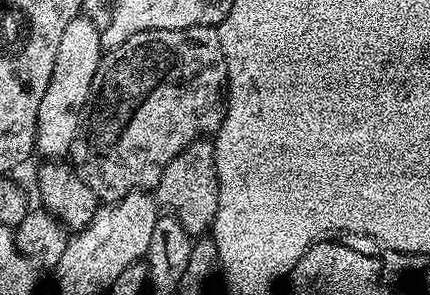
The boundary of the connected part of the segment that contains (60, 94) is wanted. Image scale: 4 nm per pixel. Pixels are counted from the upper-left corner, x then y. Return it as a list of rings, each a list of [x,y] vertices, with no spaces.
[[[83,17],[70,21],[70,25],[66,25],[66,33],[62,33],[62,45],[58,45],[58,57],[54,57],[50,83],[42,93],[36,122],[36,151],[44,154],[49,160],[59,160],[71,152],[84,107],[88,104],[94,73],[102,58],[100,33],[101,28]]]

